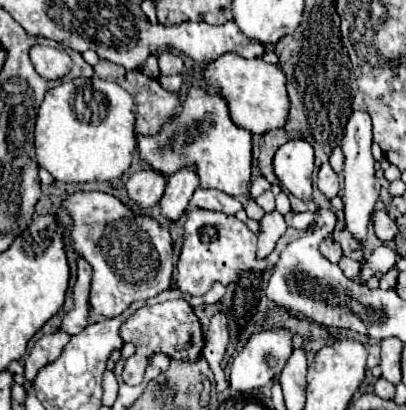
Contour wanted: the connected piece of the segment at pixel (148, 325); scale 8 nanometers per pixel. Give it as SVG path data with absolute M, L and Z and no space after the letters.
M172 299L154 307L144 307L142 313L130 315L128 321L120 327L120 337L124 341L130 341L136 347L136 353L124 363L124 381L130 385L140 385L152 353L164 353L172 359L182 361L196 361L204 349L204 337L198 323L200 321L194 309L184 299Z

